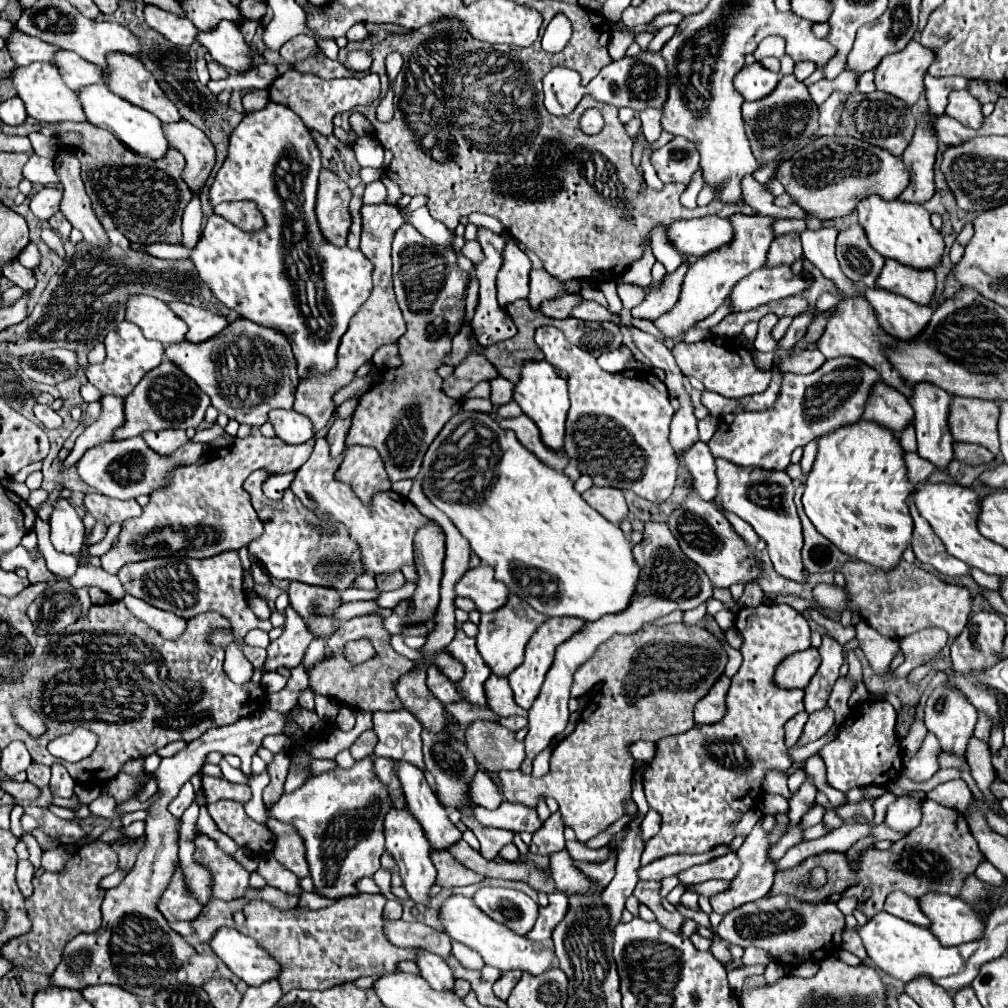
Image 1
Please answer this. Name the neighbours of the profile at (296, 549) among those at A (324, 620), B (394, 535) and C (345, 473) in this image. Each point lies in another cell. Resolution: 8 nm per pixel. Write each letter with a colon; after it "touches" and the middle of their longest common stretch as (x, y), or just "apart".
A: touches (315, 585)
B: touches (358, 548)
C: apart

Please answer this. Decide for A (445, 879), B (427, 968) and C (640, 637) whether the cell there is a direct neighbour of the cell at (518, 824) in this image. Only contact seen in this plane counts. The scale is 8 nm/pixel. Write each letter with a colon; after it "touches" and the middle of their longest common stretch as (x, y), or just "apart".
A: apart
B: apart
C: touches (519, 803)

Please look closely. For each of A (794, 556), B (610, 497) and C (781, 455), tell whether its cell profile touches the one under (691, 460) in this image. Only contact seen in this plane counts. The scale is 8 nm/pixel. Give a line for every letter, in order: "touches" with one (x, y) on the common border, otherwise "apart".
A: touches (716, 476)
B: apart
C: touches (710, 451)

